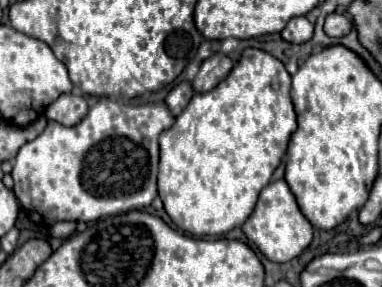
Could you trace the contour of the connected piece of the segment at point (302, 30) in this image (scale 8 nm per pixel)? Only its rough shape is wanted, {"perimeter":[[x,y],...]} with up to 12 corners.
{"perimeter":[[292,17],[282,31],[288,43],[306,43],[314,27],[306,17]]}

